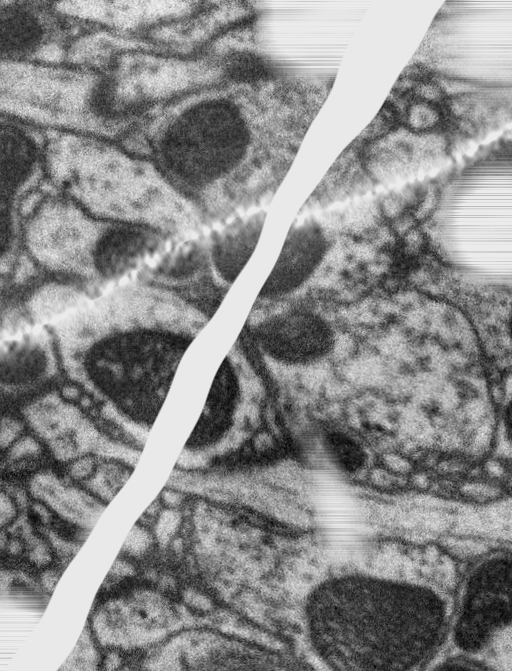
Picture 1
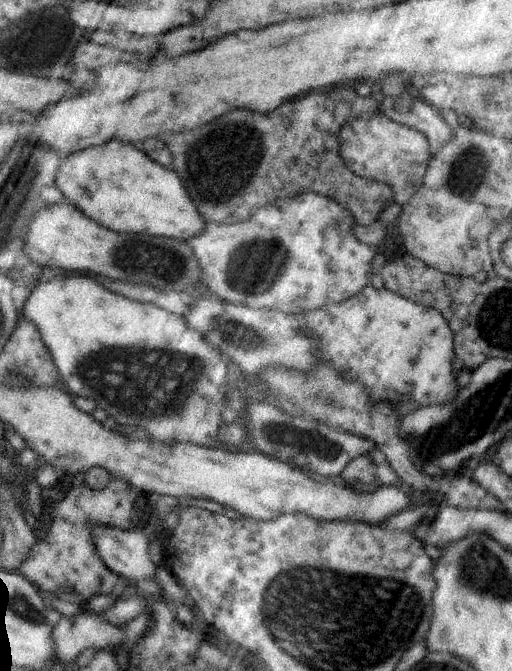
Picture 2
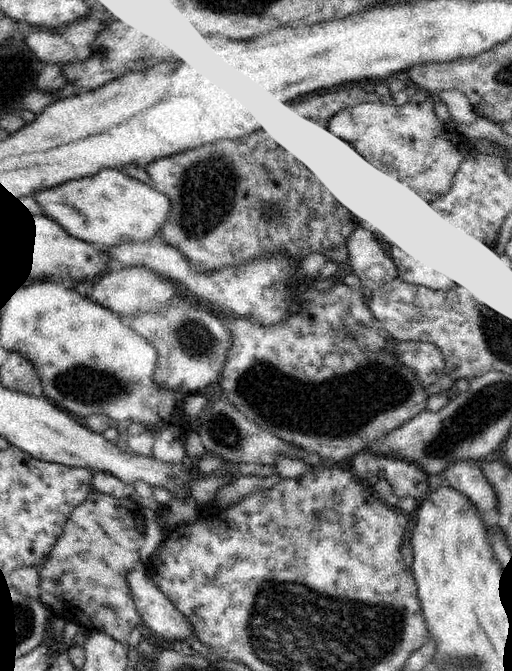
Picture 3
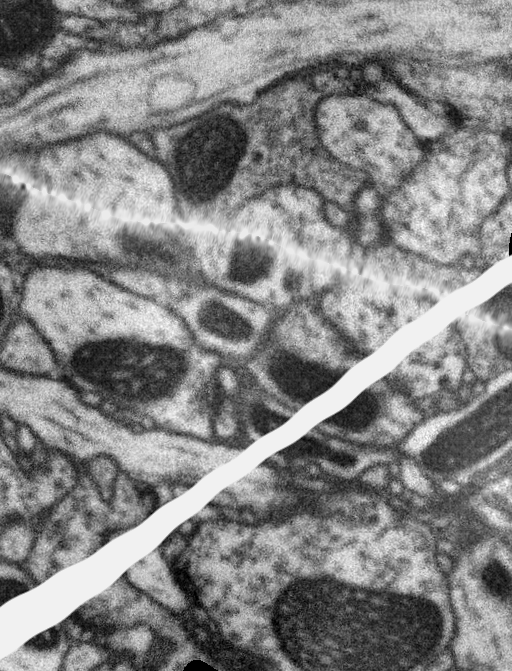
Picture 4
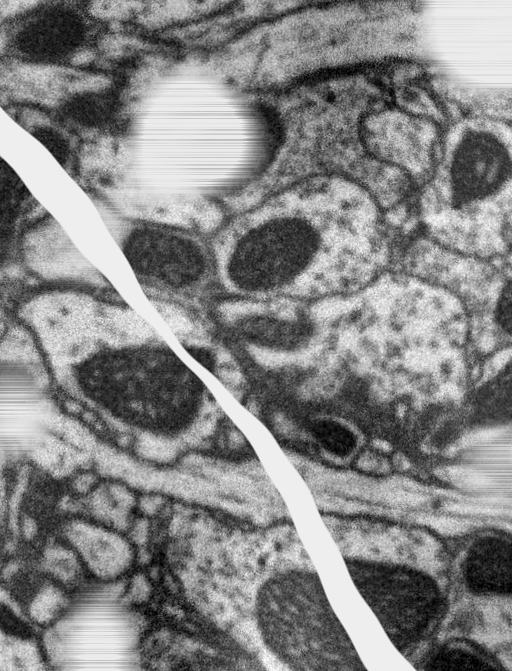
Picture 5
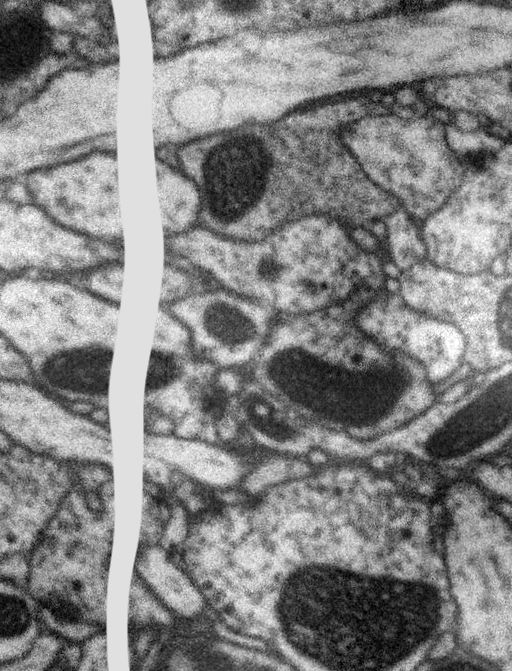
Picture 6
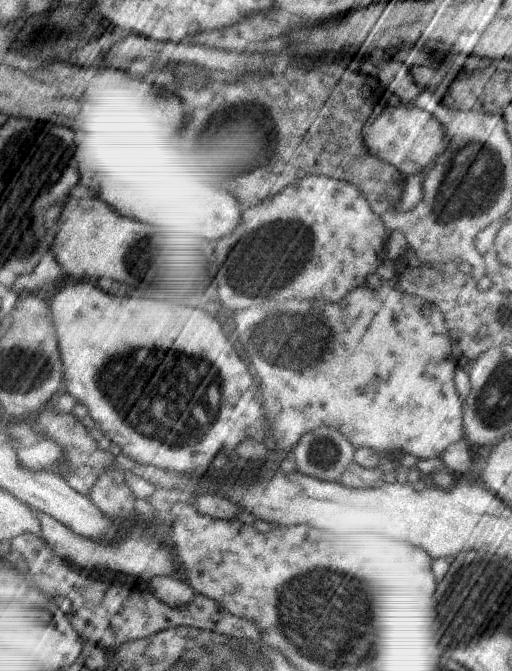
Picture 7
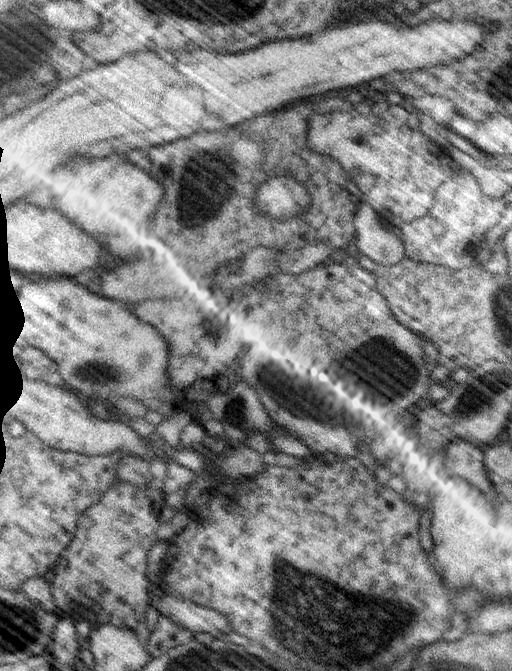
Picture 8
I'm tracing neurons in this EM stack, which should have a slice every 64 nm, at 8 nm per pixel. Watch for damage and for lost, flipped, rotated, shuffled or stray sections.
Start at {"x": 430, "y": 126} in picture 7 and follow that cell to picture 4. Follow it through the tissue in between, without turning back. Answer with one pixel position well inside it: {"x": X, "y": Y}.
{"x": 366, "y": 135}

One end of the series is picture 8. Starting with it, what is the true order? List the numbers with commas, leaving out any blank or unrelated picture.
8, 3, 6, 4, 2, 5, 1, 7

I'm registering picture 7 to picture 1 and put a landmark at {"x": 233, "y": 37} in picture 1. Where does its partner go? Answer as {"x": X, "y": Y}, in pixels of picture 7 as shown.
{"x": 261, "y": 44}

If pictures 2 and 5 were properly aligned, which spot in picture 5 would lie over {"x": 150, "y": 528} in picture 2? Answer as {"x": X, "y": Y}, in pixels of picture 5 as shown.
{"x": 143, "y": 533}

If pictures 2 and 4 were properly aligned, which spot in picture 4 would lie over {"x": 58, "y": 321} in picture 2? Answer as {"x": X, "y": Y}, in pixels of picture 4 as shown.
{"x": 57, "y": 312}

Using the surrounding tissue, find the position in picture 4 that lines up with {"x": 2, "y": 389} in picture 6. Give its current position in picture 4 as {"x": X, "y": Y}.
{"x": 26, "y": 380}

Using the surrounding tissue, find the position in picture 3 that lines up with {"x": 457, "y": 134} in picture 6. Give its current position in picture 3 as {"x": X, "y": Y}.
{"x": 449, "y": 119}

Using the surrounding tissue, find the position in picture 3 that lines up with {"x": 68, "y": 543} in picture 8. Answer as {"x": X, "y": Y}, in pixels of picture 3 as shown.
{"x": 58, "y": 544}

